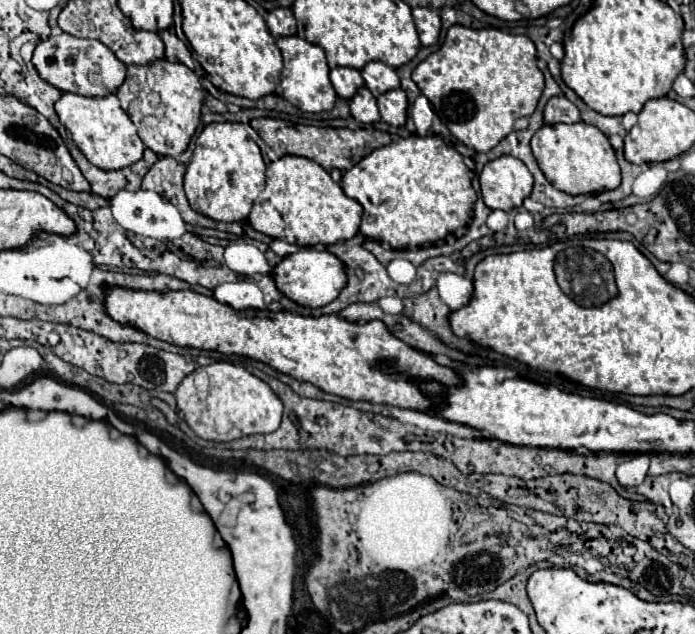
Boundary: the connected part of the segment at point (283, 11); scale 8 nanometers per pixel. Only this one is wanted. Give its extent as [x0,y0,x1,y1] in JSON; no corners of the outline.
[267,8,297,38]

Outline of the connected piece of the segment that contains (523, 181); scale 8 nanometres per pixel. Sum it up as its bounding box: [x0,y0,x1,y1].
[481,156,533,210]

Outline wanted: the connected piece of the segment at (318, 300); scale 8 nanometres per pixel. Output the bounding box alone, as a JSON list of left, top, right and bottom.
[273,248,347,308]

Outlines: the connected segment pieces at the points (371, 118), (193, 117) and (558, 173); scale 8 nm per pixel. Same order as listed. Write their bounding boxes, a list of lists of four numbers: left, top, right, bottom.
[[349,86,381,124],[115,58,203,156],[531,122,621,194]]

